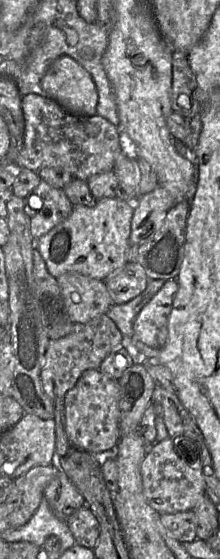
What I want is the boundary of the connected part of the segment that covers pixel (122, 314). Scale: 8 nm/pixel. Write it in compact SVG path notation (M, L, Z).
M148 280L147 287L134 299L123 303L113 304L106 315L113 320L123 336L134 335L134 320L141 309L156 295L167 280Z

